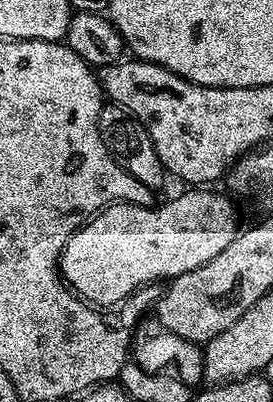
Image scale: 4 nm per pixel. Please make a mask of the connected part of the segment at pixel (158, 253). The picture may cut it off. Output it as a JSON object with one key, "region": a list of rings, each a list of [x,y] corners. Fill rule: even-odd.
{"region":[[[184,191],[188,192],[157,208],[140,202],[117,202],[85,220],[60,255],[61,273],[73,293],[92,306],[116,306],[138,288],[160,282],[156,280],[171,282],[222,254],[238,231],[233,201],[223,191]]]}

